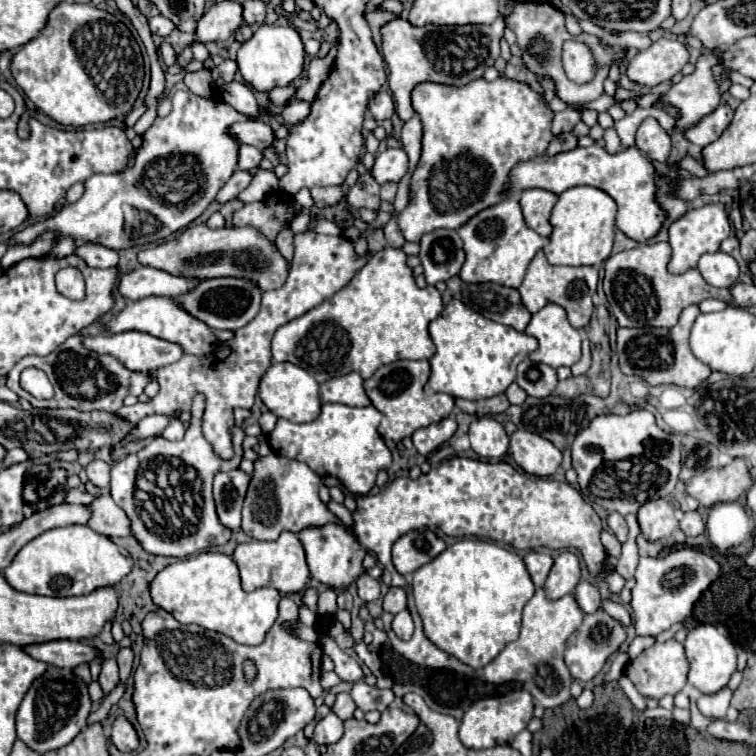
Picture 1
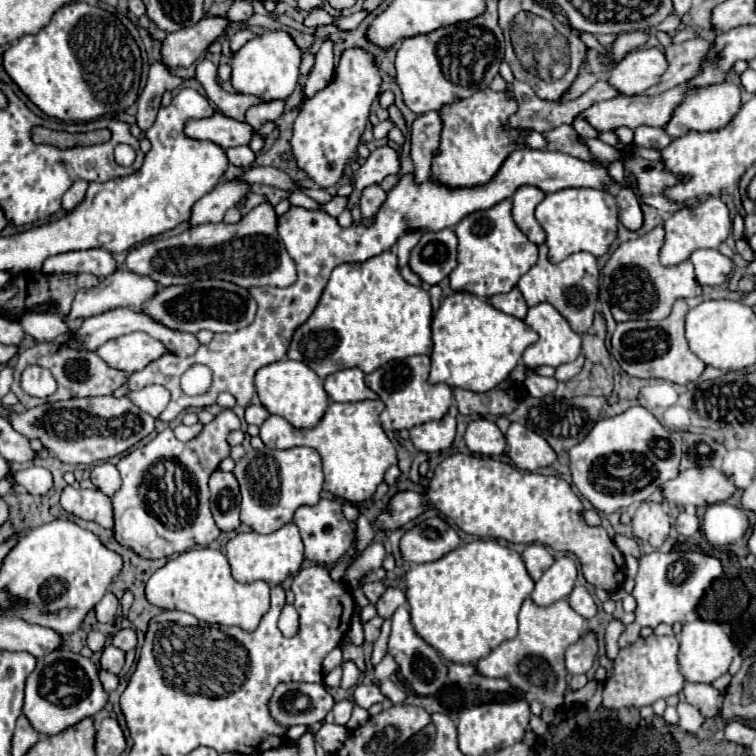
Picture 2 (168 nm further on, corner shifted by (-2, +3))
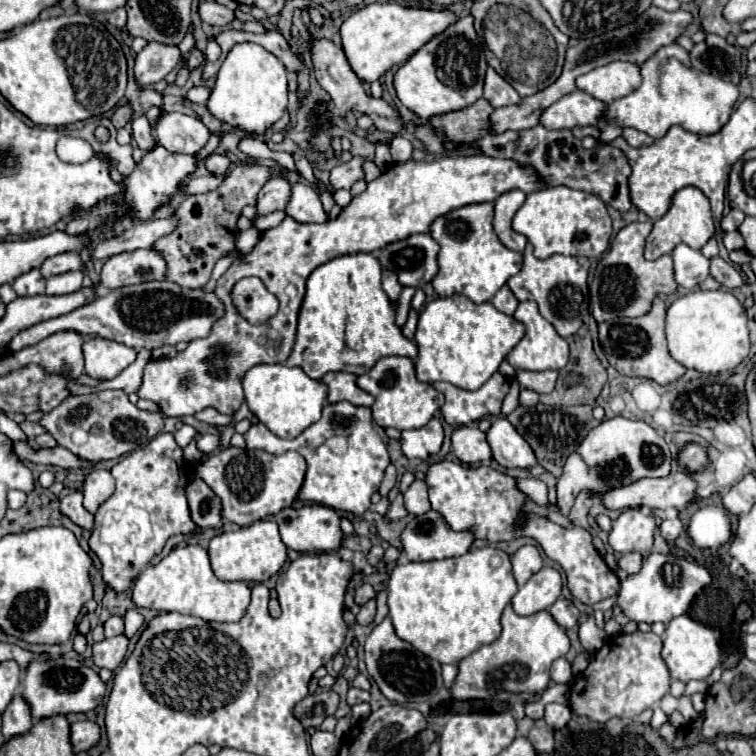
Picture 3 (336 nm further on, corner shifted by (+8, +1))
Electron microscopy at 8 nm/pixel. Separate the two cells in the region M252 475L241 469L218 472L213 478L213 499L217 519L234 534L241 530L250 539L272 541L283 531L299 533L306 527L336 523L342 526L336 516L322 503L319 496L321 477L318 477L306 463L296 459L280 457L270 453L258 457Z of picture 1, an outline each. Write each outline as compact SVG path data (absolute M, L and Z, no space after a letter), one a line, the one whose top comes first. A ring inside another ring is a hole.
M274 452L265 457L258 457L253 463L254 470L241 511L241 531L250 539L272 541L278 539L283 531L298 534L306 527L317 527L325 523L342 526L320 499L321 477L318 477L306 463L280 457Z
M236 468L232 471L218 472L213 478L213 499L217 519L233 534L241 530L241 511L250 476Z

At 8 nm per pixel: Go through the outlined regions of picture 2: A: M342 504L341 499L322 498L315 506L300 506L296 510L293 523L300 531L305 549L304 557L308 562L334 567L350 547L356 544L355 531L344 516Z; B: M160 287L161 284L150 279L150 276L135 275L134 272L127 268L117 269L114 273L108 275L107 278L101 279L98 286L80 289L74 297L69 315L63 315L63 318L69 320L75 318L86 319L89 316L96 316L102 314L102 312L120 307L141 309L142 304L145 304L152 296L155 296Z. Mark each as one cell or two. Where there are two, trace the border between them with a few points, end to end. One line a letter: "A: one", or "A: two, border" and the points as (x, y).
A: one
B: one

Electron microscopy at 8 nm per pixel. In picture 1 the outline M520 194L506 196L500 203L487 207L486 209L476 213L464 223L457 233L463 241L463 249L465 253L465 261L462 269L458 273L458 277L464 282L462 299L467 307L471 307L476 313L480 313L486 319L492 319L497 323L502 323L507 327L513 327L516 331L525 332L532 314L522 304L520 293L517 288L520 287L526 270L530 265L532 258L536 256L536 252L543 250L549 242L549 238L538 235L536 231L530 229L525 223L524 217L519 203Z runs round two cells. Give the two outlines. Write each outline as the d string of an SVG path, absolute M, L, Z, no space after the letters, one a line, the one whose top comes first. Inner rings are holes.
M520 194L506 196L500 203L476 213L457 233L463 241L465 261L458 277L464 284L498 283L503 287L520 287L536 252L543 250L549 238L538 235L525 223L519 203Z
M486 282L465 284L461 291L461 301L486 319L523 332L530 323L532 314L522 304L517 288Z

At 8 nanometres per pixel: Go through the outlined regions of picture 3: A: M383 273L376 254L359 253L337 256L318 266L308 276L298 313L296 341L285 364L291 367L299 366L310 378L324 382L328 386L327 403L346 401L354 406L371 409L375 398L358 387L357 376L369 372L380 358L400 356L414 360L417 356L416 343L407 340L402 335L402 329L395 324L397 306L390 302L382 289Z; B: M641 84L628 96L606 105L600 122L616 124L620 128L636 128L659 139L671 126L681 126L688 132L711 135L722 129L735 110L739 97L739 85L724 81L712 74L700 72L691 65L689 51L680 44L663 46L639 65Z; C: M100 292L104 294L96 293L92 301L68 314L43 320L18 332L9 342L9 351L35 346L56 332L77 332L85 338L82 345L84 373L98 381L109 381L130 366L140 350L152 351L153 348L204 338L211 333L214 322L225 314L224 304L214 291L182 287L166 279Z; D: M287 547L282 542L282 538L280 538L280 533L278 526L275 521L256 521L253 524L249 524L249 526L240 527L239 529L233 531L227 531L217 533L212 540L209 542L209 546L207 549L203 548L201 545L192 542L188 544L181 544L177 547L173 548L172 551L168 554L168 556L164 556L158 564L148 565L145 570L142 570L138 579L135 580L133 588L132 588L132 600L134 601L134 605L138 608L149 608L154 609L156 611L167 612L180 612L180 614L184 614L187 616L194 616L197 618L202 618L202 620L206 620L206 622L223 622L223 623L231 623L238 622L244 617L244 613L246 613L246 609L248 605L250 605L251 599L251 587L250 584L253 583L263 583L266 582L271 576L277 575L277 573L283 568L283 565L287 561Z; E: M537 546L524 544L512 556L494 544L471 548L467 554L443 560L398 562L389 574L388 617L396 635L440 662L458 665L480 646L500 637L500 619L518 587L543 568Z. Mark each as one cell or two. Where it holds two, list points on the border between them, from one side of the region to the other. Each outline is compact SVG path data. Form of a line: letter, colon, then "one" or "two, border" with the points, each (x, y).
A: two, border (357, 375), (351, 371), (331, 370), (321, 379)
B: one
C: two, border (85, 339), (90, 336), (104, 337), (128, 345), (137, 352)
D: two, border (207, 549), (211, 570), (217, 577), (223, 580), (242, 580), (249, 584)
E: two, border (511, 556), (512, 575), (519, 586)

